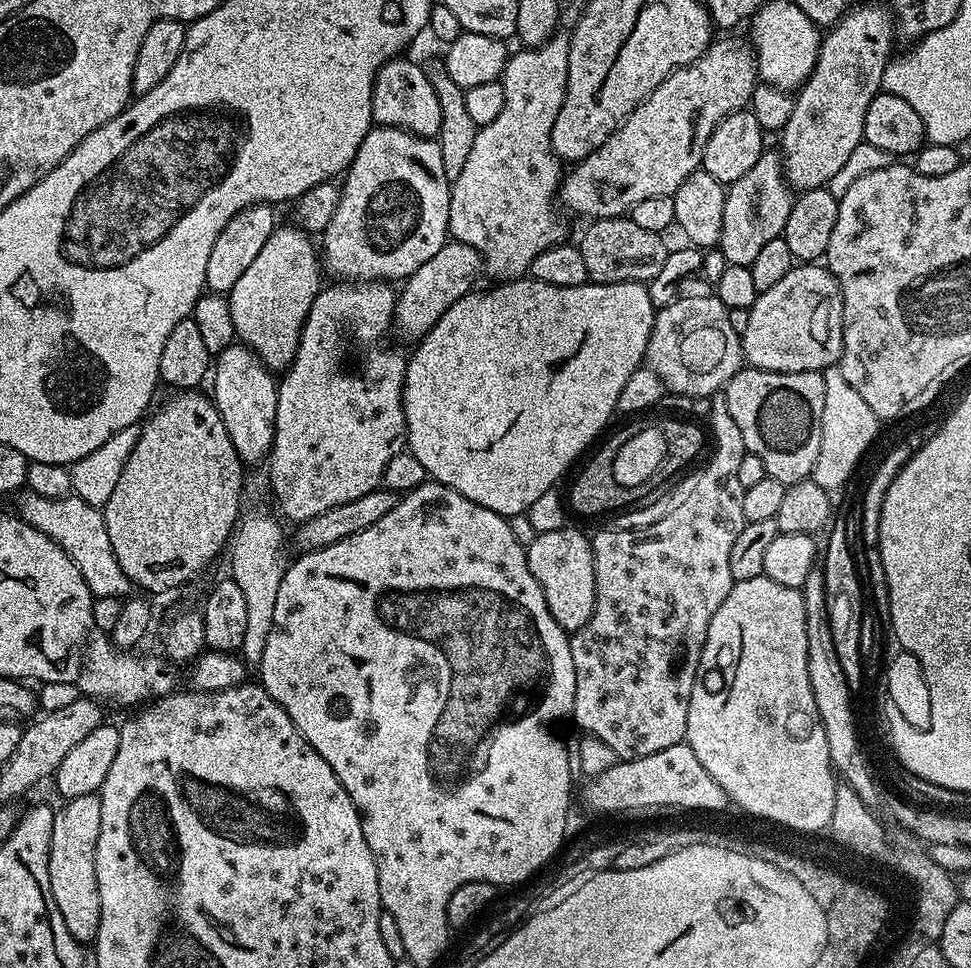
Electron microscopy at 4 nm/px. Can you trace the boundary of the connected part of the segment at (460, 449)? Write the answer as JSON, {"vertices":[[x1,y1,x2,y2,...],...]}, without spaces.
{"vertices":[[517,278,497,283,492,287,496,288,480,293,473,290,458,298,458,302,454,302,454,306,450,306,450,310,446,310,446,314,442,314,442,318,438,318,438,322,413,347,416,349,413,350,412,356,410,352,407,357,402,402,407,451,412,452,418,462,422,462,429,477,437,484,453,488,455,492,462,494,462,498,470,498,470,502,486,506,486,510,494,510,494,514,507,518,525,515,528,508,534,506,535,500,540,495,553,491,560,475,593,447,592,439,607,426,608,419,616,412,618,394,622,394,622,386,626,386,630,374,634,374,634,370,645,363,646,346,650,342,658,310,650,302,647,287,634,280,617,284,589,282,582,286,550,286,541,280]]}

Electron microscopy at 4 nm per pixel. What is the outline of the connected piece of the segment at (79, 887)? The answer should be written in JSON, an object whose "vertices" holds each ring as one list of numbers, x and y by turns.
{"vertices":[[74,796,67,801,64,809,59,809,54,818,54,834,50,842,50,894,54,894,54,902,58,906,58,914,62,914,62,922,66,922,66,930,70,930,73,938,81,942,95,941,98,934,98,922,102,914,102,906,98,898,98,874,96,873,96,839,100,829,100,797]]}

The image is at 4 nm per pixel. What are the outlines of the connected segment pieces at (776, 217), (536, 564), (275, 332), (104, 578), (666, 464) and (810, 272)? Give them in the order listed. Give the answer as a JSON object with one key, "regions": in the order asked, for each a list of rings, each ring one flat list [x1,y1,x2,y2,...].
{"regions":[[[766,150,759,156,758,162,725,191,718,252,724,256,726,264,751,267,762,247,783,233,793,199,793,191,784,179,783,161,779,153]],[[565,526,558,530,541,532,527,548,528,565,538,582,544,588,546,606,565,632,571,634,588,625,596,601,596,579,594,578,594,554,592,541,576,528]],[[277,227,276,231,270,234,266,246,262,246,262,251,255,256,254,262,246,266,246,274,242,274,235,288,227,293,230,318,234,318,236,327,236,340,247,344,256,359,269,370,287,369,291,365,293,355,300,345,300,330,308,317,308,309,316,301,318,248,308,240,311,240,309,233,299,227]],[[27,490,15,493,15,511,20,519,25,520,34,530,46,534,70,559,88,581,88,589,93,597,121,598,133,591,134,585,126,578,122,566,118,566,118,558,114,558,114,546,110,546,110,534,106,534,106,522,101,509,90,506,90,502,82,502,82,498,66,495,62,498,42,498,42,494,34,494]],[[688,420,670,421,668,428,666,427,666,432,668,437,666,458,662,458,662,466,658,466,658,470,654,470,652,477,642,486,618,486,618,482,614,482,614,474,612,473,612,467,614,466,612,444,604,440,603,443,583,461,583,464,585,463,584,469,577,474,576,481,572,484,572,500,570,496,571,511,573,508,580,516,600,516,603,512,616,512,619,508,628,508,630,506,632,508,638,504,639,499,642,498,643,495,667,485,669,483,668,479,670,479,671,476,677,475,676,477,679,477,681,473,689,467,687,464,690,463,691,460,699,458,700,451,704,448,704,440,706,448,705,429,703,432,698,425,691,424]],[[816,262,794,266,782,282,757,295,748,313,750,323,742,334,742,343,744,359,751,367,767,372,823,372,825,368,839,365,844,349,844,299,839,282,827,267]]]}

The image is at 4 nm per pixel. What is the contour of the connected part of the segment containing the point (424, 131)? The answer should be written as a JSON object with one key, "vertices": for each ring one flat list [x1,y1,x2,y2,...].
{"vertices":[[404,59,388,60,378,70,372,91,372,119,381,128,401,128,415,136,439,137,442,106,438,106,438,94,434,94,434,86,426,82,423,67]]}

